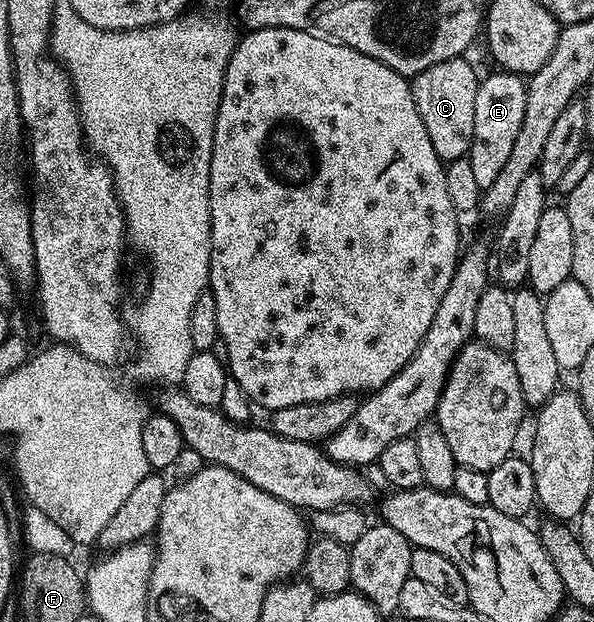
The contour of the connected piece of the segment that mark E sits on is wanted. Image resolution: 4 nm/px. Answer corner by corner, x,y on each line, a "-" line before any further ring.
504,70
494,71
494,76
489,76
480,81
475,94
475,130
473,141
469,147
467,158
471,162
471,175
475,182
479,182
482,190
491,186
495,178
503,171
503,165
507,163
511,155
511,146
515,146
515,138
519,135
519,126
523,126
523,106
527,106
527,94
525,93
526,81
522,77

